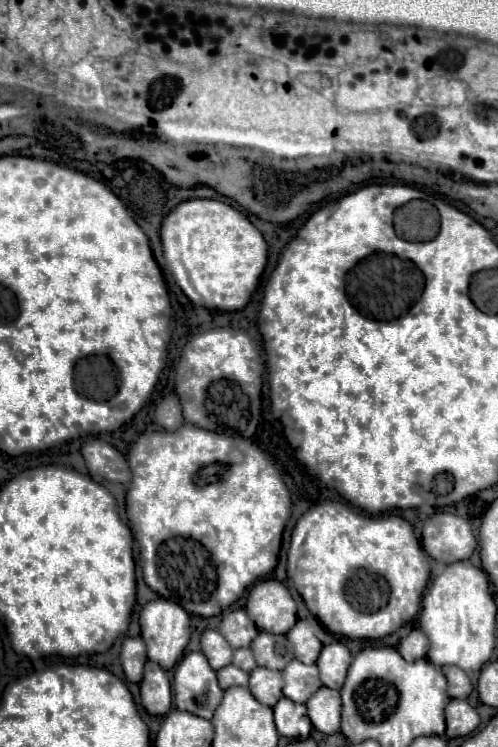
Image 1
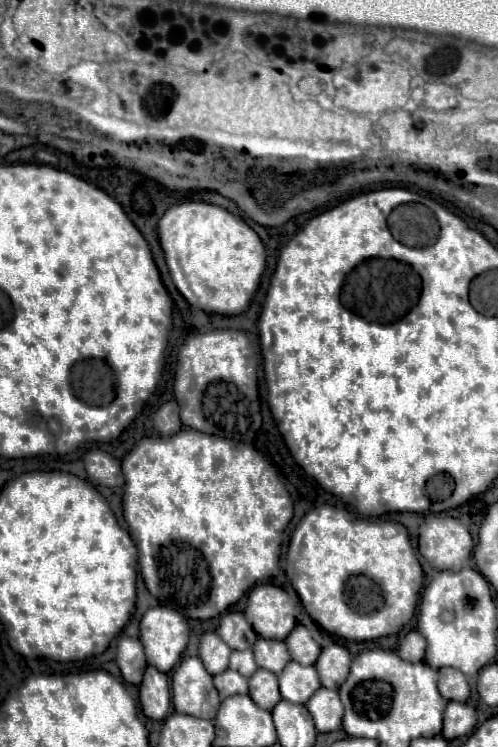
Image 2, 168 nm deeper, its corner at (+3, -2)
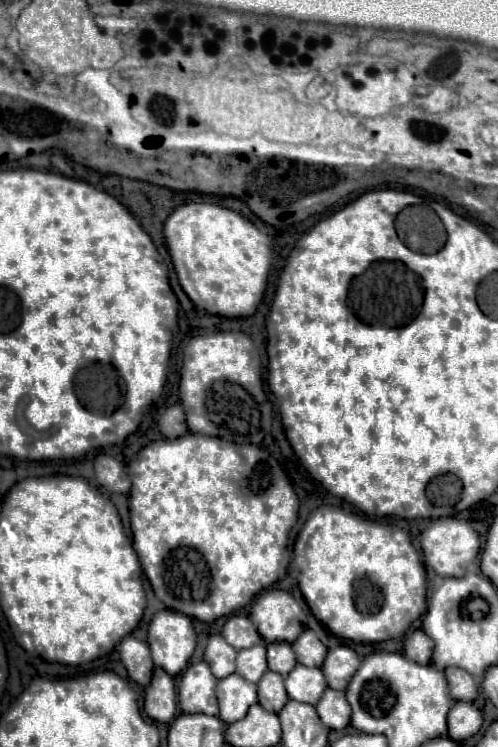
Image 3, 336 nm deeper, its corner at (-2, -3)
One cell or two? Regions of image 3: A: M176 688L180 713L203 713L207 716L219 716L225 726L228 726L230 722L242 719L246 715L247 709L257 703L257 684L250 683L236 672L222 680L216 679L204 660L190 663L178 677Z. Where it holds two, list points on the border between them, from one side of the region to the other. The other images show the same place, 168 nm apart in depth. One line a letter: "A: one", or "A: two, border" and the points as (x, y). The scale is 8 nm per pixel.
A: two, border (218, 679), (214, 692), (216, 694), (219, 715)

